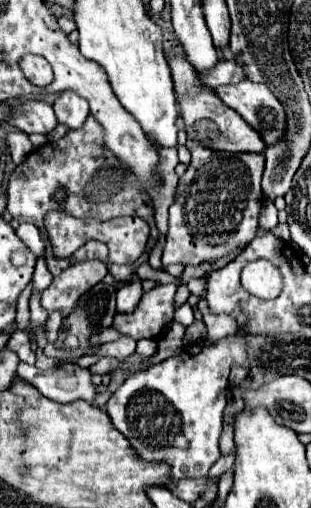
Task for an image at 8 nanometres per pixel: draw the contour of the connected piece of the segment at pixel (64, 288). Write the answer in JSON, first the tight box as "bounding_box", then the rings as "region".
{"bounding_box":[41,261,109,317],"region":[[[103,261],[75,263],[53,279],[53,283],[43,291],[41,303],[49,313],[59,311],[63,317],[67,317],[77,305],[79,297],[103,281],[107,273],[109,271]]]}

